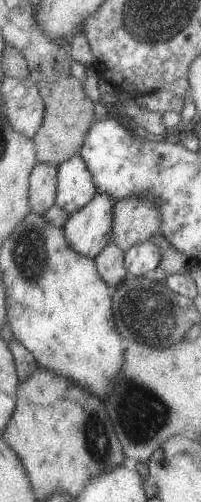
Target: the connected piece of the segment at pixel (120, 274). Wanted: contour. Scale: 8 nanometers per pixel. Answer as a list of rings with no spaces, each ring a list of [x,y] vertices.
[[[113,242],[108,243],[108,246],[104,247],[95,258],[100,277],[112,289],[116,289],[128,275],[124,259],[125,251]]]

